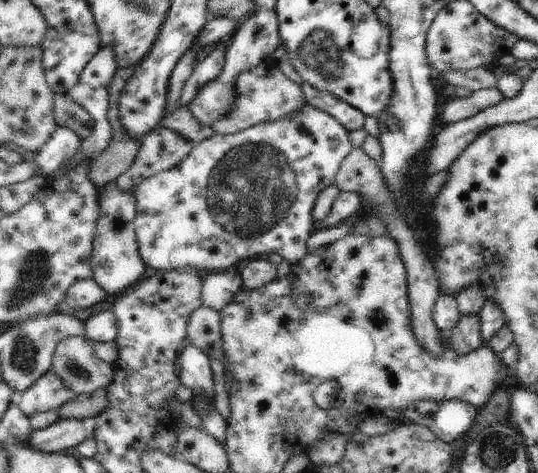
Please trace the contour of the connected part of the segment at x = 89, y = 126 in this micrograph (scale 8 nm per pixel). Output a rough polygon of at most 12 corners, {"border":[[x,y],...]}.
{"border":[[54,95],[56,124],[88,138],[96,121],[81,104]]}

